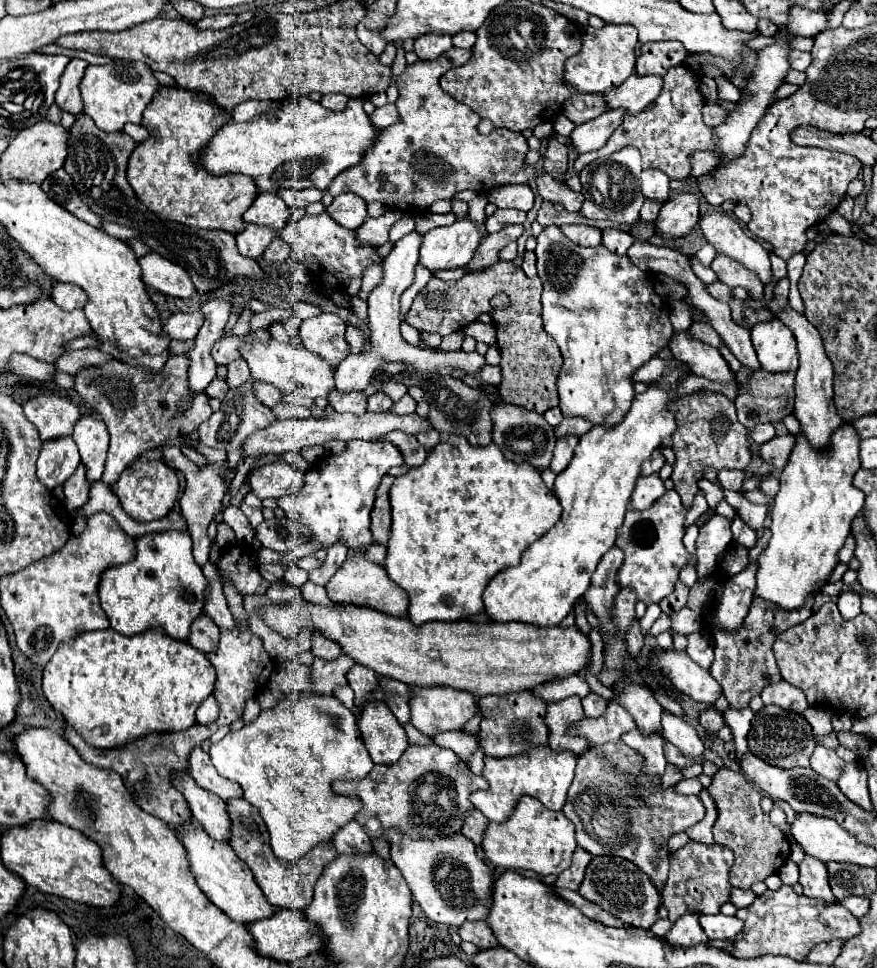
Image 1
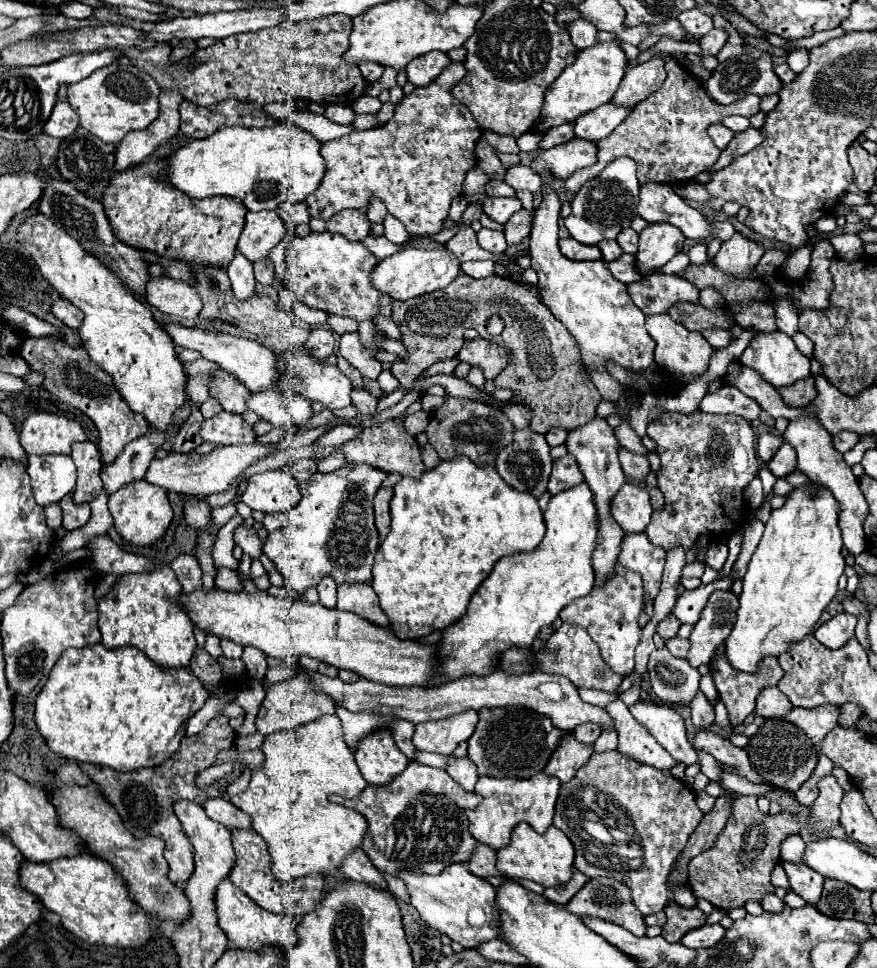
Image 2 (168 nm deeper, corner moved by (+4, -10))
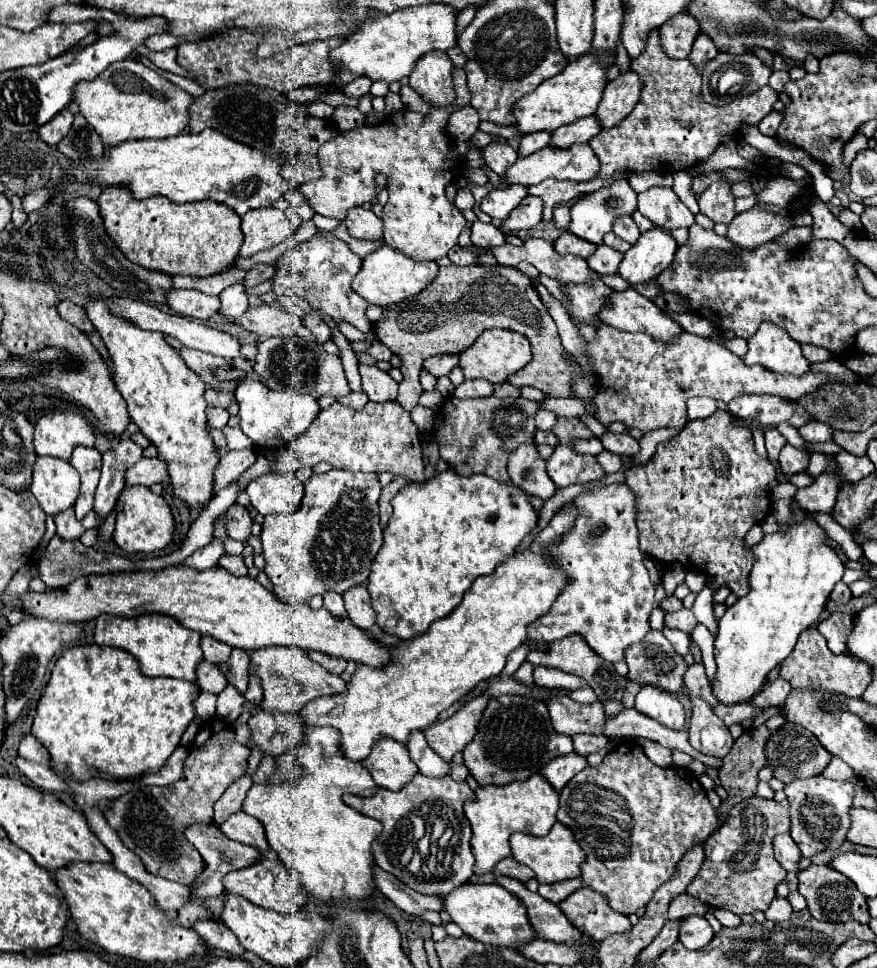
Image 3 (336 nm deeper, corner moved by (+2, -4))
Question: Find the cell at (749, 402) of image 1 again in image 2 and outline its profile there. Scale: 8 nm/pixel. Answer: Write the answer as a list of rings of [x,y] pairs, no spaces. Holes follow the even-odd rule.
[[[808,376],[806,380],[798,380],[798,382],[794,382],[792,386],[780,388],[778,392],[780,392],[780,396],[784,398],[784,402],[790,404],[790,406],[794,406],[794,408],[808,406],[808,404],[816,398],[816,394],[818,394],[812,376]]]

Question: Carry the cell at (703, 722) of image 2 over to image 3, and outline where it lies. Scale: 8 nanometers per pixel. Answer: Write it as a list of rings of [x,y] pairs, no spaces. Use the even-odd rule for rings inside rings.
[[[692,664],[684,676],[684,684],[688,688],[688,694],[690,698],[700,698],[704,702],[708,702],[710,706],[716,706],[716,696],[712,694],[712,686],[706,678],[706,672],[704,672],[704,664]]]

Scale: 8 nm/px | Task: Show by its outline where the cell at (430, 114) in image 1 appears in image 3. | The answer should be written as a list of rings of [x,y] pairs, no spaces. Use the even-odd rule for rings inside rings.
[[[452,68],[452,82],[454,82],[454,90],[456,90],[456,100],[450,106],[430,106],[428,114],[420,114],[420,112],[412,112],[412,110],[404,108],[404,110],[396,112],[388,122],[382,122],[378,126],[360,126],[356,130],[340,132],[332,140],[328,140],[324,146],[320,146],[318,162],[322,168],[322,176],[318,180],[310,180],[300,186],[300,192],[308,200],[312,210],[316,214],[322,214],[328,218],[344,220],[348,208],[362,206],[362,204],[370,202],[370,198],[374,198],[374,194],[376,194],[374,192],[374,188],[376,188],[374,176],[384,174],[388,178],[388,194],[390,194],[390,200],[384,206],[386,244],[394,246],[396,250],[400,250],[416,260],[430,260],[430,258],[438,260],[438,258],[446,256],[448,250],[458,244],[458,236],[466,226],[462,212],[452,202],[448,202],[448,198],[444,194],[446,186],[456,182],[456,178],[462,176],[462,168],[464,168],[462,158],[460,160],[450,158],[454,152],[454,146],[452,146],[452,138],[446,130],[448,120],[450,120],[450,114],[454,114],[470,104],[470,92],[466,86],[464,68]]]

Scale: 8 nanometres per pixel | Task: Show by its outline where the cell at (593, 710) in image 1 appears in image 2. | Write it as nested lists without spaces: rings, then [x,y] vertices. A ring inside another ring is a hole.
[[[582,724],[574,730],[574,738],[586,746],[594,746],[596,738],[600,736],[600,728],[594,728],[594,724]]]

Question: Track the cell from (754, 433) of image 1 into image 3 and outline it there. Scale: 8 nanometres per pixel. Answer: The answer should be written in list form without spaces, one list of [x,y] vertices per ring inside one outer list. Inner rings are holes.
[[[770,428],[770,430],[766,430],[766,450],[768,450],[768,460],[774,464],[774,468],[778,470],[778,480],[782,478],[782,474],[780,474],[780,466],[778,466],[778,454],[780,454],[780,450],[782,450],[782,446],[786,444],[786,440],[784,440],[784,436],[776,430],[776,428]]]

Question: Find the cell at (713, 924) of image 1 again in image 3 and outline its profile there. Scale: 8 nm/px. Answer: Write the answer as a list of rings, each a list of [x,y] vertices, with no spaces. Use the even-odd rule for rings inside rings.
[[[688,916],[688,918],[684,918],[678,940],[688,950],[700,950],[712,940],[712,936],[714,936],[714,930],[704,916]]]

